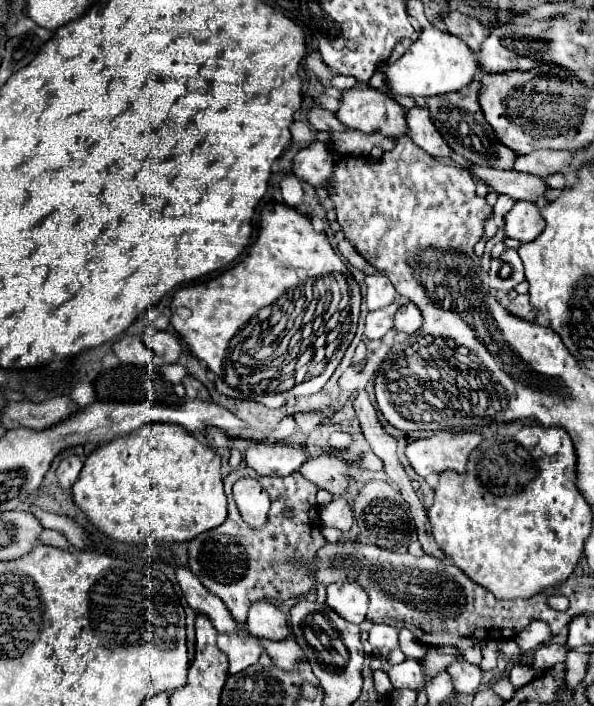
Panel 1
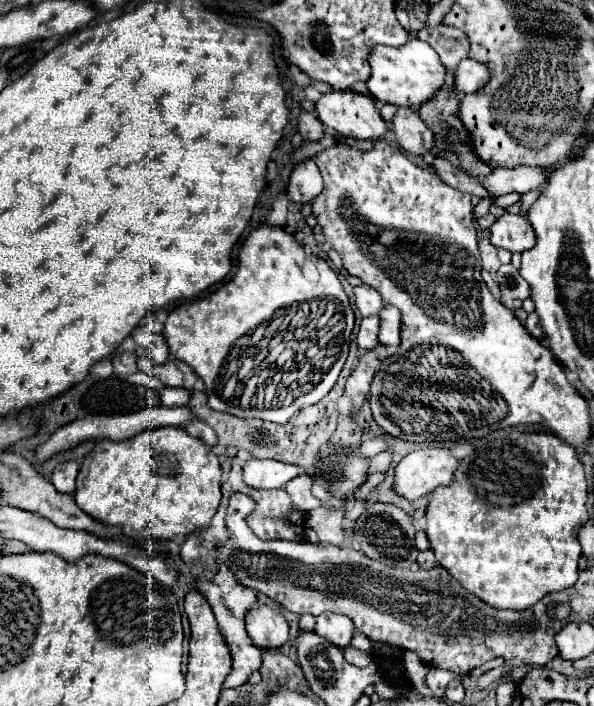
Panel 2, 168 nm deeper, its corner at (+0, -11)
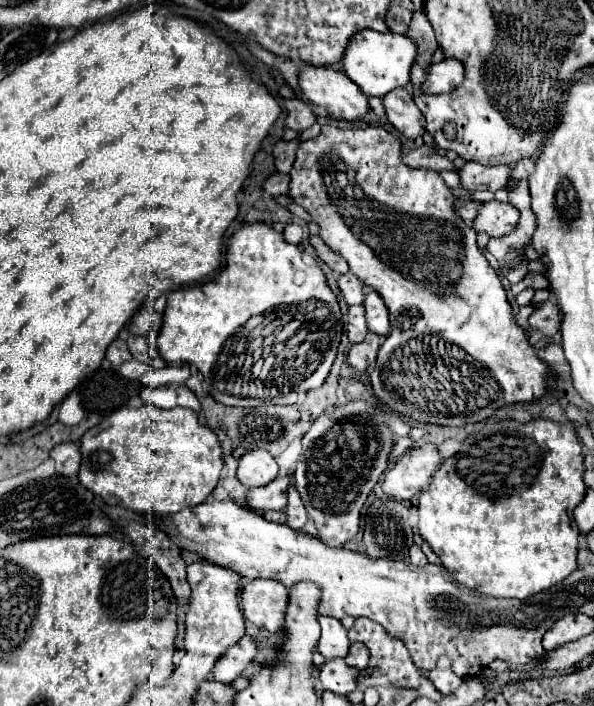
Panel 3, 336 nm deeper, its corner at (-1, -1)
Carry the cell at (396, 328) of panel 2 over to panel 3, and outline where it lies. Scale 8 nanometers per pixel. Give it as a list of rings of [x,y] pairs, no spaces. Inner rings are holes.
[[[363,286],[365,292],[365,318],[367,318],[367,328],[375,334],[389,334],[389,314],[387,308],[383,306],[383,300],[379,300],[379,294],[375,294],[369,286]]]

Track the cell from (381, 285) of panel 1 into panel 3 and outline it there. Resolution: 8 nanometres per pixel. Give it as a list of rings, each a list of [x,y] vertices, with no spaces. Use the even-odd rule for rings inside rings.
[[[351,272],[341,274],[337,278],[337,286],[347,304],[363,304],[363,282],[359,282],[359,278],[355,278]]]

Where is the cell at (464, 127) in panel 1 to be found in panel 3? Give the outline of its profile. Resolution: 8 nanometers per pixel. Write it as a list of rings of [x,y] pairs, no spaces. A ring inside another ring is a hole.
[[[419,10],[413,14],[413,20],[409,22],[409,28],[405,32],[407,38],[411,38],[419,50],[417,60],[411,68],[411,84],[415,90],[419,90],[419,86],[423,84],[423,74],[429,70],[431,66],[431,56],[437,50],[437,42],[435,42],[435,34],[431,24],[427,22],[427,16]]]

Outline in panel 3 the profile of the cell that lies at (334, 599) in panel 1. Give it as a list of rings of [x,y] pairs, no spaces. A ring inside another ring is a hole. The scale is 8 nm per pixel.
[[[321,616],[319,624],[321,624],[321,638],[317,650],[325,656],[325,660],[345,658],[349,652],[349,640],[343,624],[329,616]]]

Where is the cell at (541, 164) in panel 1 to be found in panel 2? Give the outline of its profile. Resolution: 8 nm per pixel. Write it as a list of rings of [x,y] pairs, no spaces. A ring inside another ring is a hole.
[[[516,166],[516,168],[494,168],[490,176],[484,178],[488,192],[492,196],[502,196],[508,192],[530,192],[534,188],[542,190],[548,184],[548,174],[546,170],[538,166]]]

